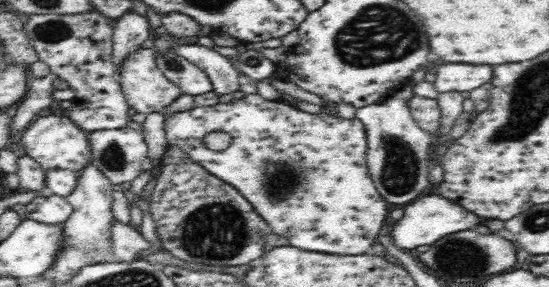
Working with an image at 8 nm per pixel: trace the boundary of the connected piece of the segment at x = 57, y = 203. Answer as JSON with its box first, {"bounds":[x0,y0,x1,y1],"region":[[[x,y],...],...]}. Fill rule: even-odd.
{"bounds":[26,194,73,225],"region":[[[50,194],[33,199],[26,204],[26,211],[27,219],[54,225],[64,223],[73,212],[73,207],[68,203],[67,198]]]}

